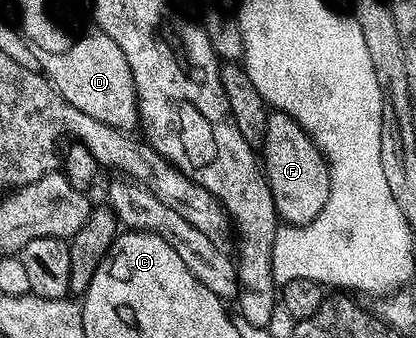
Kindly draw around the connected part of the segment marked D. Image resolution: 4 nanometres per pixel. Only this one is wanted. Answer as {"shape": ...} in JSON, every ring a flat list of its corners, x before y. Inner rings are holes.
{"shape":[[94,34,76,38,75,46,65,53,38,52,38,66,73,109,81,109,93,121,101,121,118,131,134,132,139,127,139,98,129,61,125,61,125,53,121,53,113,37]]}

